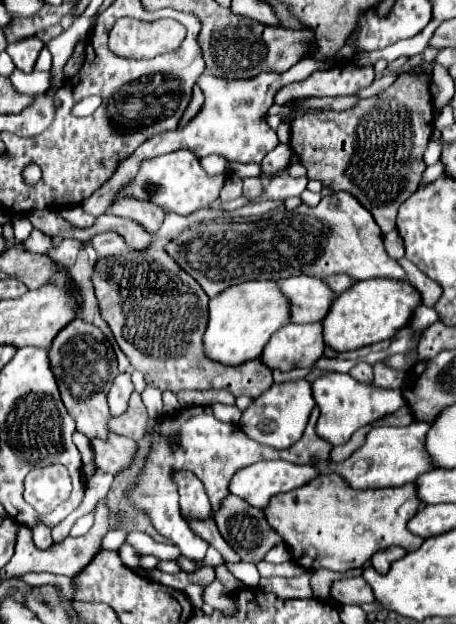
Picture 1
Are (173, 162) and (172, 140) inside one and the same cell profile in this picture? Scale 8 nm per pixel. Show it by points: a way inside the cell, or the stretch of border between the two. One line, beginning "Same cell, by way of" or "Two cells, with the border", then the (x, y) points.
Two cells, with the border (125, 187), (136, 179), (142, 164), (149, 159), (178, 150), (192, 151), (195, 155), (200, 156), (200, 158)

